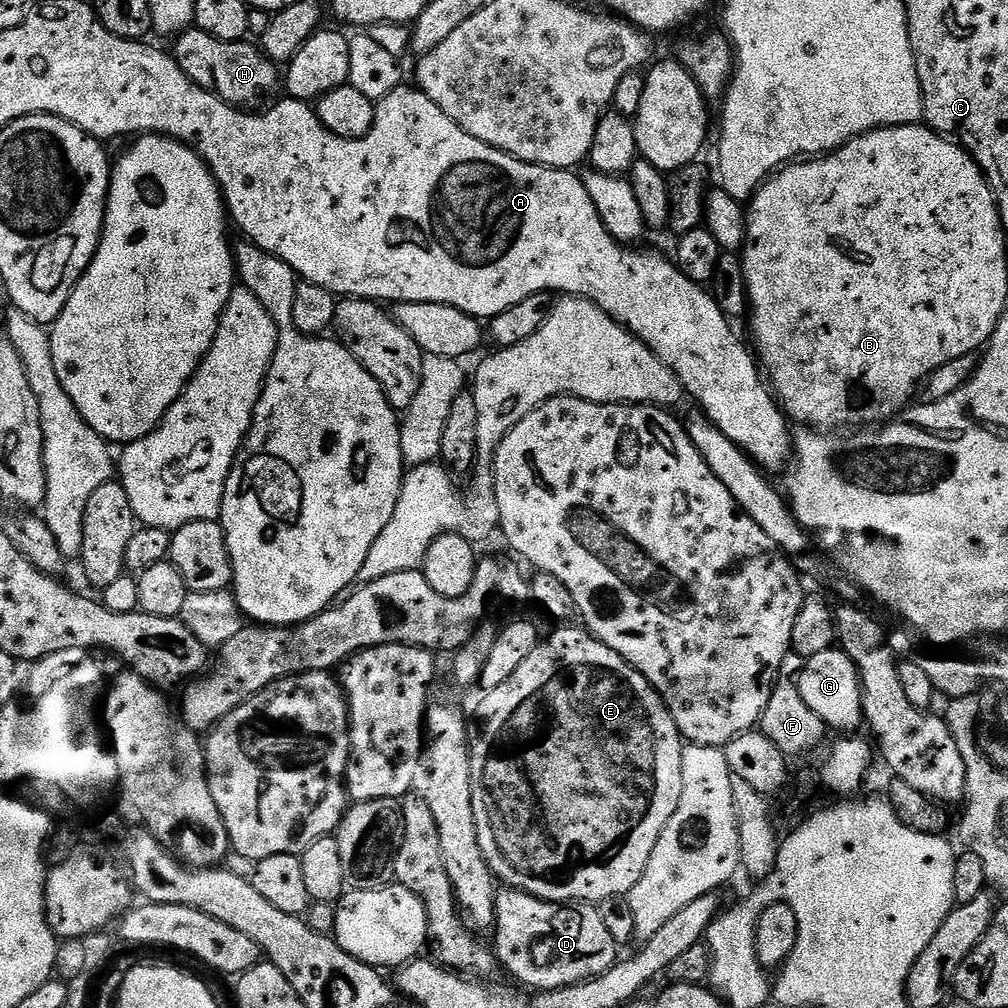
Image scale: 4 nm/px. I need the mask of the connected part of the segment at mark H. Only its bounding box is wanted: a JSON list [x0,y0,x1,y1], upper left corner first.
[174,27,278,106]

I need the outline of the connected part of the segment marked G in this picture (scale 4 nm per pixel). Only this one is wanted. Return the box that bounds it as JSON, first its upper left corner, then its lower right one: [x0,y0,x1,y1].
[799,646,865,734]

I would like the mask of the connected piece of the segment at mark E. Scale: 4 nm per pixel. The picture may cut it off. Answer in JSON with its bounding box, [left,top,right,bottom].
[470,626,686,902]

